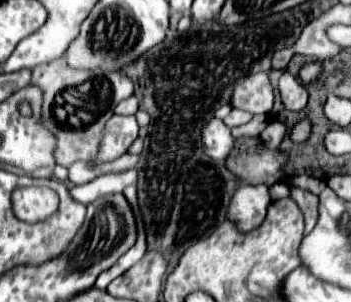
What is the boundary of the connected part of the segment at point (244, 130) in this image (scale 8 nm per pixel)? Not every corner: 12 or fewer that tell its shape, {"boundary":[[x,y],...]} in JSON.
{"boundary":[[266,115],[232,129],[234,137],[256,137],[268,125]]}

